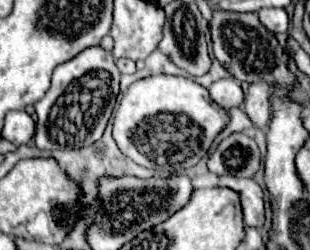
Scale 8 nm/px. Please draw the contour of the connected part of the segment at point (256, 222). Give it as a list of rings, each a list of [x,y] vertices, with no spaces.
[[[219,176],[217,186],[235,190],[239,194],[245,226],[253,226],[253,228],[263,226],[263,222],[265,222],[263,190],[255,180],[251,180],[251,178],[235,178],[235,176]]]

